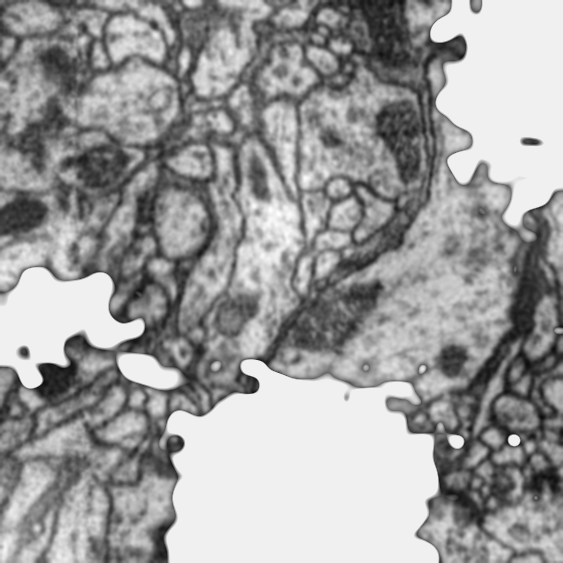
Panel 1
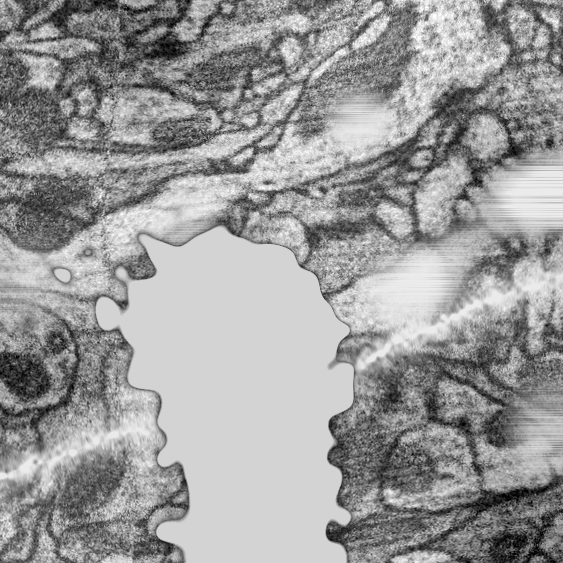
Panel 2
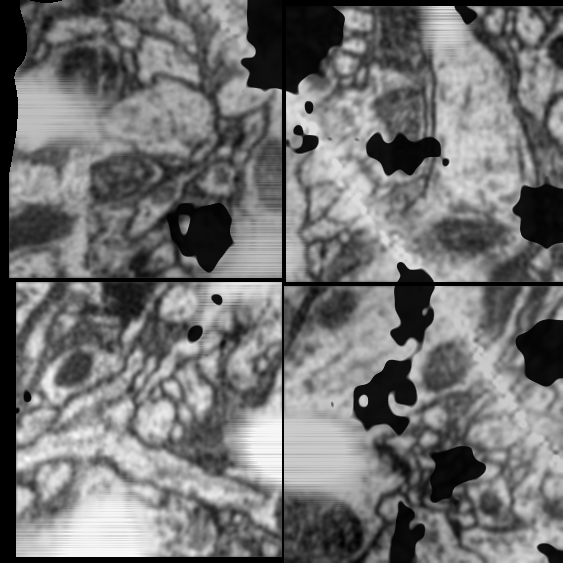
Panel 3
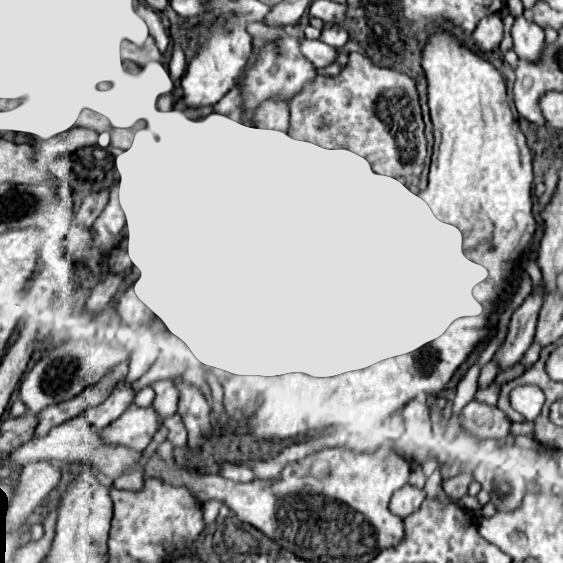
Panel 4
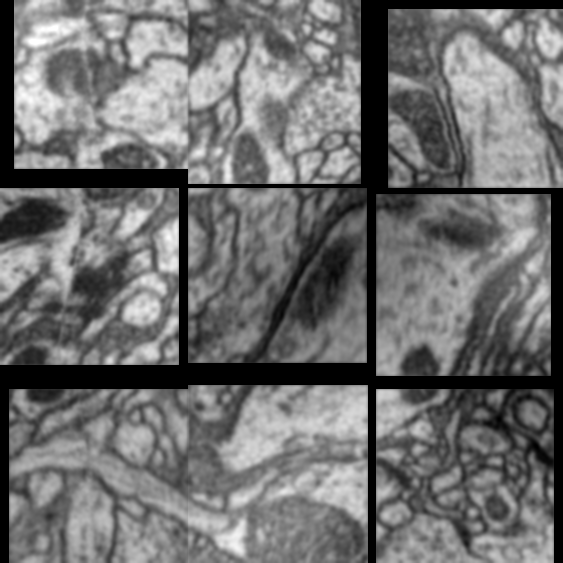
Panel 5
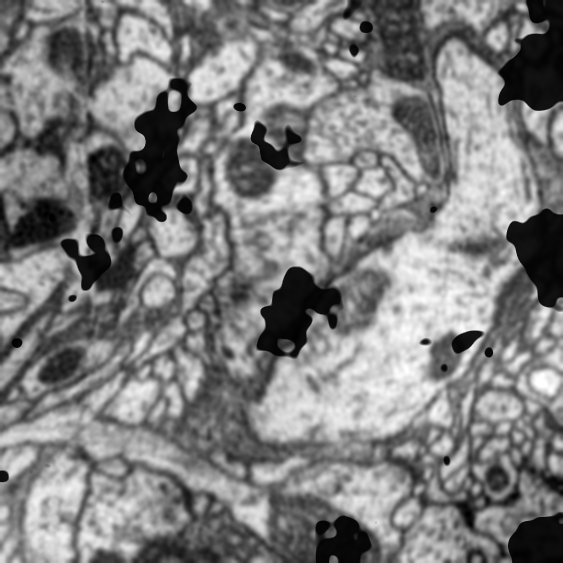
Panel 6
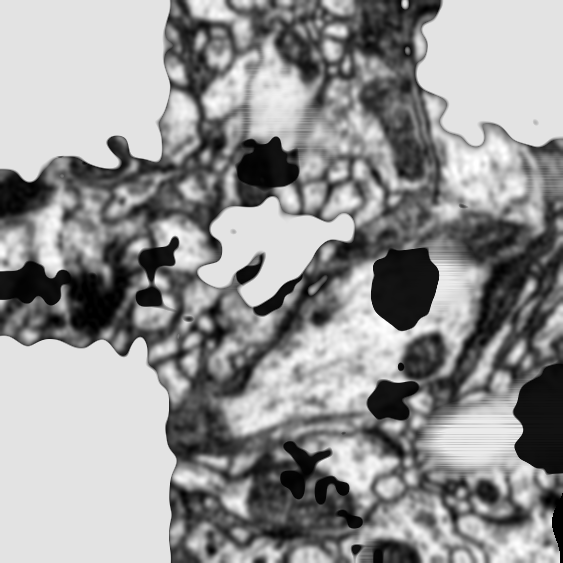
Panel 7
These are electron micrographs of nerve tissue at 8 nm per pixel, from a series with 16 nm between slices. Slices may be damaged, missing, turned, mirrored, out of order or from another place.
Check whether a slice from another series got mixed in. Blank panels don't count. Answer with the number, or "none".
2

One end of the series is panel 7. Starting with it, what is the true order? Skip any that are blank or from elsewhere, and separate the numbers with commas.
7, 3, 5, 6, 4, 1

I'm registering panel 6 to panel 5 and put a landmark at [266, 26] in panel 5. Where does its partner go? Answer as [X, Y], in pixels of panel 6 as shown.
[281, 41]

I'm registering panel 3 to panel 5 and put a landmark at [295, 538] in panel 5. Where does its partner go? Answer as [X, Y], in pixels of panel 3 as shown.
[308, 528]

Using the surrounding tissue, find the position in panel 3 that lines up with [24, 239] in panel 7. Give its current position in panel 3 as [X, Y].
[51, 261]

